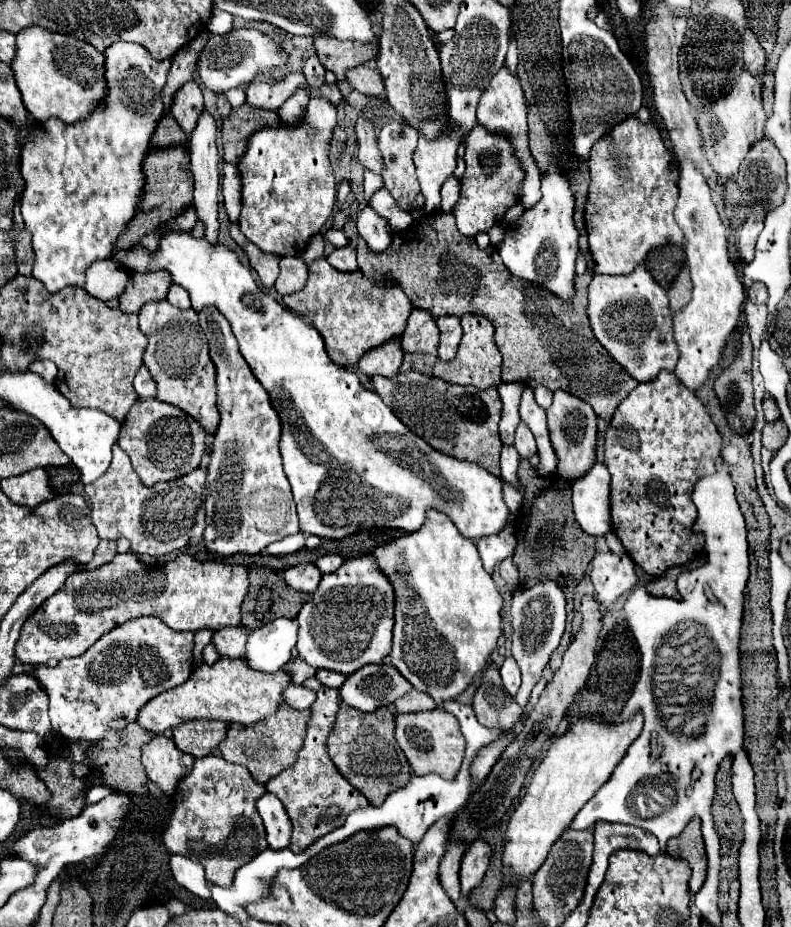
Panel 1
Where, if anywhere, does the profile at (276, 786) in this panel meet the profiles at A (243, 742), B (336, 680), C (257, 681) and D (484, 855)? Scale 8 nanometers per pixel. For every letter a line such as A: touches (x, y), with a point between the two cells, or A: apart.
A: touches (297, 752)
B: touches (329, 687)
C: apart
D: apart

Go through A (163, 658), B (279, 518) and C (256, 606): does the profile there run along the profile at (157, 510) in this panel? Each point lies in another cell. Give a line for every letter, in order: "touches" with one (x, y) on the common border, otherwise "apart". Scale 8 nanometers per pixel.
A: apart
B: touches (204, 503)
C: apart

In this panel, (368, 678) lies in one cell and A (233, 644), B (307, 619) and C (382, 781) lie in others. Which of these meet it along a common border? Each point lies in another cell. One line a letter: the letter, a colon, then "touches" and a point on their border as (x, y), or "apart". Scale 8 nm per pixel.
A: apart
B: touches (363, 666)
C: touches (361, 710)

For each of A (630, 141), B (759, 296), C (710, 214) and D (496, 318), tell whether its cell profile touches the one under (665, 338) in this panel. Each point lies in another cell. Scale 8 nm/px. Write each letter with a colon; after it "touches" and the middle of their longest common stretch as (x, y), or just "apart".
A: touches (618, 274)
B: apart
C: touches (674, 341)
D: touches (598, 341)

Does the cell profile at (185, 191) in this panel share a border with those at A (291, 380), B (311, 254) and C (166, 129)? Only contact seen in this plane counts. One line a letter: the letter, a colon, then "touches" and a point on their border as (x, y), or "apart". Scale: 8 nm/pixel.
A: touches (125, 248)
B: apart
C: touches (167, 146)

